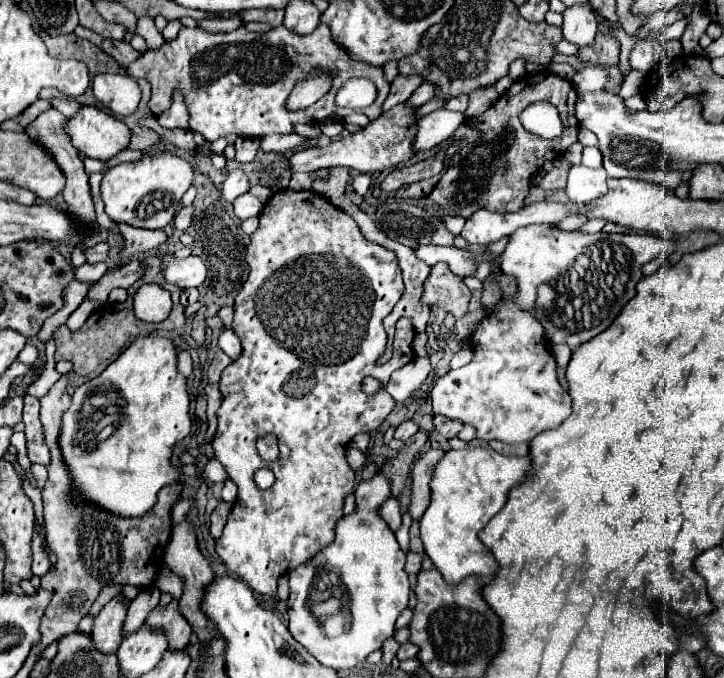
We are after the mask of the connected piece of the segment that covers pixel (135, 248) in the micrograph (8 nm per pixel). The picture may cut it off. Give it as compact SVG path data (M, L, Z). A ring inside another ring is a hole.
M116 223L116 225L118 225L118 229L120 229L120 233L124 235L124 241L126 241L126 247L122 249L122 257L160 247L168 239L168 235L164 231L160 231L160 229L146 231L146 229L130 227L126 223Z

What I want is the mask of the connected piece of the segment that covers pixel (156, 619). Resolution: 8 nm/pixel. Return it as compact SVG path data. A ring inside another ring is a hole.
M172 599L166 607L156 607L150 611L148 625L154 627L162 627L168 635L168 645L170 649L182 649L188 645L188 639L192 635L192 627L190 623L184 619L184 615L178 609L178 599Z

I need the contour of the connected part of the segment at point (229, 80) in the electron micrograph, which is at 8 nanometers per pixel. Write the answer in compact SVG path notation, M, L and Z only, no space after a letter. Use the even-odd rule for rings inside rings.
M326 25L310 35L298 35L286 27L276 27L268 33L250 33L238 27L230 33L208 33L200 27L182 27L174 41L166 41L156 51L142 53L128 65L130 77L144 77L152 85L152 97L148 109L154 115L164 113L178 89L184 95L184 103L190 113L190 129L202 133L210 143L222 135L234 133L240 137L266 137L272 133L294 133L298 123L324 121L328 117L346 117L348 109L340 109L334 103L334 95L342 81L350 77L368 77L378 87L378 99L366 107L366 117L372 121L382 113L382 105L390 93L390 83L384 77L382 67L352 59L348 51L332 39ZM314 71L328 71L332 77L330 91L312 107L298 115L284 109L286 97L296 83L310 79Z

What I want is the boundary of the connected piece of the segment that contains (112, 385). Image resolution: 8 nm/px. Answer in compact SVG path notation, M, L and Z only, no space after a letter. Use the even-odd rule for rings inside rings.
M160 335L134 339L132 345L96 379L90 379L76 389L72 405L62 417L58 443L62 443L62 453L70 465L76 495L110 509L112 513L142 517L142 513L154 505L156 493L164 485L178 481L180 473L170 465L170 455L174 443L190 433L188 409L190 397L186 391L186 377L178 373L178 349L172 339ZM94 389L102 389L102 393L118 389L126 405L122 405L122 421L118 429L106 441L98 441L90 451L78 445L78 409L82 409L86 397L90 397Z

